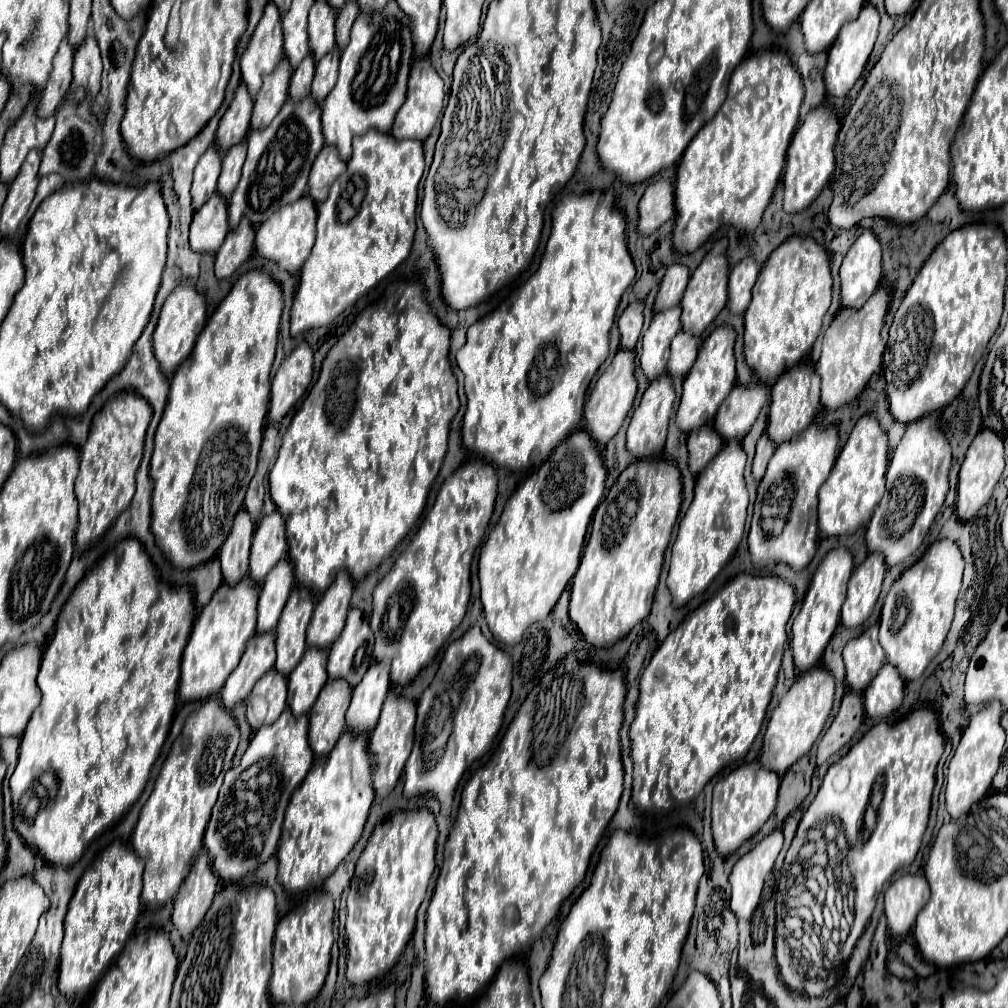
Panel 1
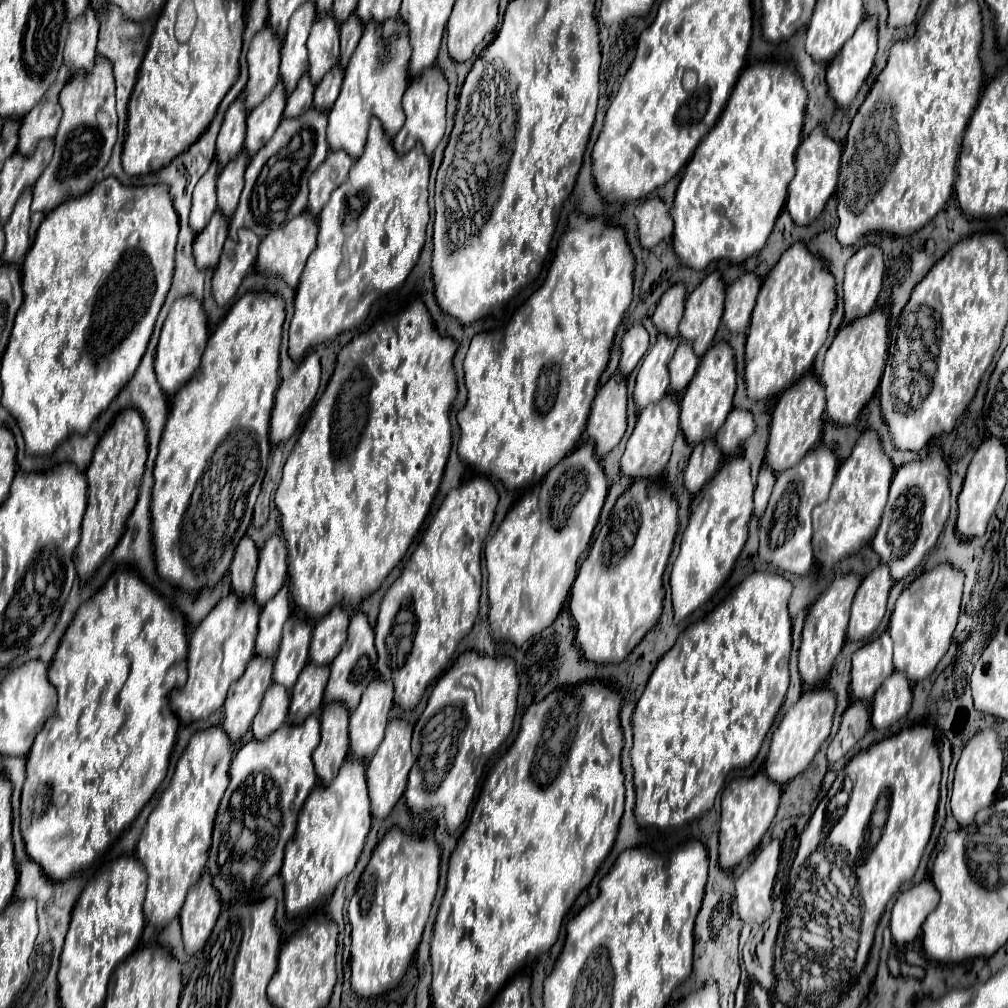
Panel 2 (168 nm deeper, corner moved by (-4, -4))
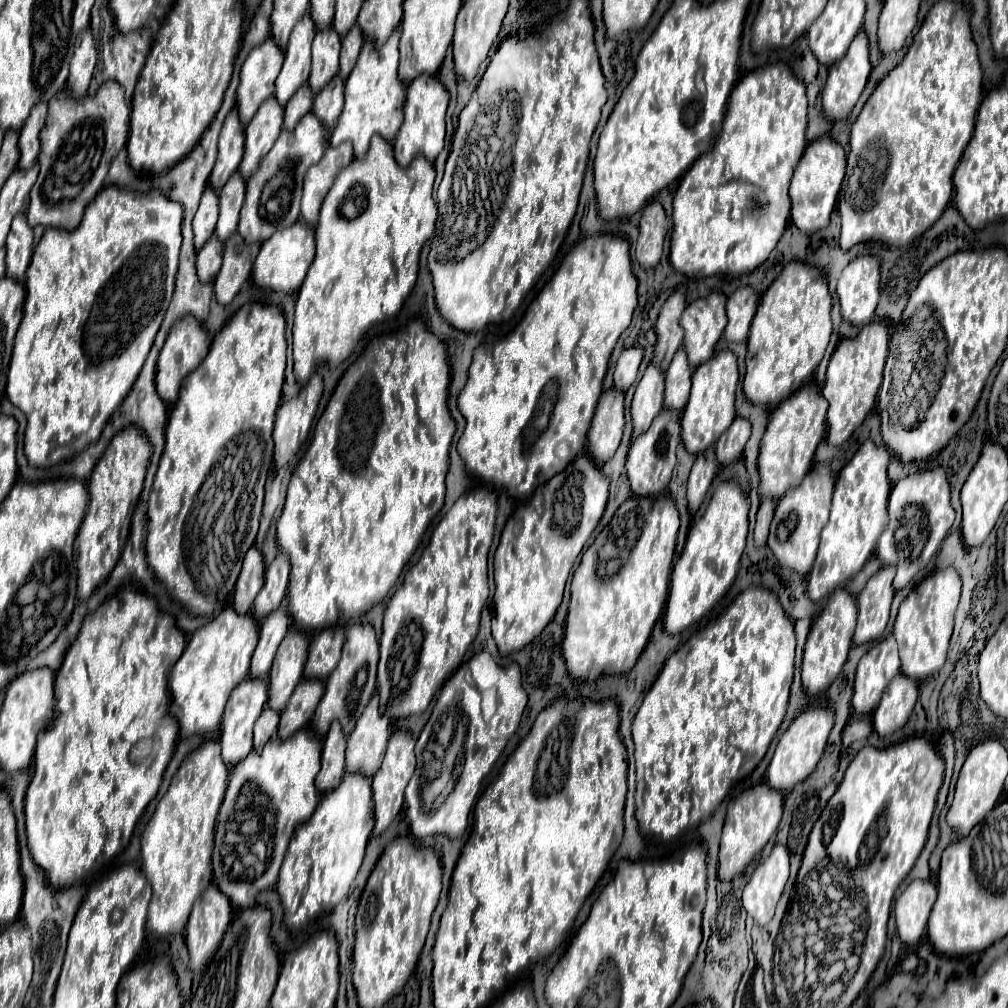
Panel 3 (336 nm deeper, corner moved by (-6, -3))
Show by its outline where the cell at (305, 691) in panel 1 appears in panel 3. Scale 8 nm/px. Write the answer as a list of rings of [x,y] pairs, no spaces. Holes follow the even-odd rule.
[[[304,678],[294,690],[294,696],[288,700],[288,706],[282,712],[278,738],[286,740],[286,736],[292,736],[298,728],[306,726],[310,718],[314,716],[314,710],[322,696],[324,696],[324,682],[316,678]]]

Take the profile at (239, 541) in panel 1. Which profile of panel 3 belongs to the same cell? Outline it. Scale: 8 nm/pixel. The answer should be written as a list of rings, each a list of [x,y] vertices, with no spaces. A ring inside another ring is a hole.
[[[252,546],[244,558],[244,564],[236,582],[234,608],[238,612],[250,612],[262,584],[264,584],[264,560],[262,560],[262,554]]]

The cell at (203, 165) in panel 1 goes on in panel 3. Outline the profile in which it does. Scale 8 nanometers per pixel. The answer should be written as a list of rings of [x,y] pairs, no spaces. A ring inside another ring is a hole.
[[[208,186],[204,190],[204,194],[202,194],[198,212],[196,212],[194,222],[192,222],[196,248],[200,248],[214,234],[216,220],[218,220],[218,194],[216,194],[216,190],[212,186]]]

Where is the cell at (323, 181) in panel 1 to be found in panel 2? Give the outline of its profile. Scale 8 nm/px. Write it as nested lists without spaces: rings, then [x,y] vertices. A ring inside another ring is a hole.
[[[330,151],[324,165],[316,169],[310,177],[310,197],[308,197],[308,213],[316,217],[320,209],[326,205],[330,193],[342,185],[348,177],[348,169],[352,167],[352,159],[344,151]]]

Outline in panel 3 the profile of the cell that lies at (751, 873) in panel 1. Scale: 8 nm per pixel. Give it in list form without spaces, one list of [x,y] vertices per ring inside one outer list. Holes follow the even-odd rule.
[[[776,844],[772,854],[754,870],[750,882],[742,892],[742,906],[750,918],[766,926],[776,910],[782,890],[790,874],[790,852],[786,846]]]

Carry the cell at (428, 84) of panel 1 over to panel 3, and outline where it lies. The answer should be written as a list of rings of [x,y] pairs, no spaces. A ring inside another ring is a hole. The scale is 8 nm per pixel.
[[[418,76],[408,86],[404,124],[394,140],[394,152],[400,166],[408,166],[410,160],[418,154],[426,156],[430,162],[436,160],[436,156],[444,148],[444,116],[446,116],[448,102],[450,102],[450,94],[438,76]]]

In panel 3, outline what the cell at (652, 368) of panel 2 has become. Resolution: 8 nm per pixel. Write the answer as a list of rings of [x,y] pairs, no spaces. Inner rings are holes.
[[[648,364],[632,398],[632,422],[634,422],[632,438],[642,434],[662,408],[664,408],[664,372],[656,364]]]

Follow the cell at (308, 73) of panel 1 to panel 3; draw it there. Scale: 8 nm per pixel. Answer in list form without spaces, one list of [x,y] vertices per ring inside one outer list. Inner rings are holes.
[[[308,84],[300,86],[298,92],[290,98],[290,102],[284,108],[284,128],[294,128],[294,124],[298,124],[298,120],[302,116],[306,116],[306,112],[312,110],[312,90]]]

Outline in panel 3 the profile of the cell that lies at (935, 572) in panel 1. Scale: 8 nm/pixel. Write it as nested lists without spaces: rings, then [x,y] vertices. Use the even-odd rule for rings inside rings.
[[[954,568],[936,570],[928,576],[908,598],[900,604],[898,618],[894,622],[894,638],[900,650],[902,674],[910,676],[912,680],[924,680],[930,674],[938,672],[946,662],[948,642],[954,628],[954,616],[960,600],[960,576]]]

